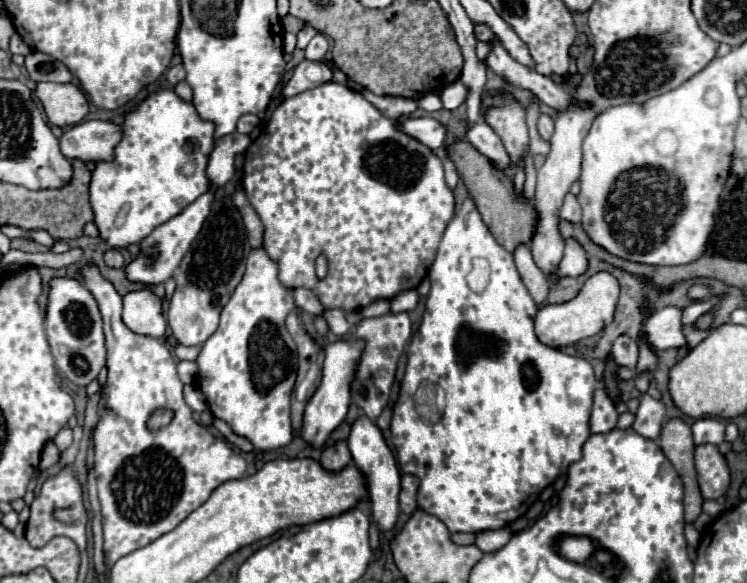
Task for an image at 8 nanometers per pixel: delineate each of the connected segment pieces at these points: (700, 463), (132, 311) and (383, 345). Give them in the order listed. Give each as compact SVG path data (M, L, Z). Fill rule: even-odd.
M699 444L695 448L695 466L703 498L719 498L729 490L731 472L725 456L715 444Z
M135 290L123 296L123 324L143 336L161 340L167 330L161 300L151 290Z
M405 312L401 314L385 314L379 318L363 318L357 324L357 332L353 334L355 338L363 338L367 342L353 386L351 386L351 400L359 406L359 410L369 416L371 420L377 420L381 410L387 406L389 400L389 388L395 380L395 368L397 360L405 350L405 344L411 338L411 322Z

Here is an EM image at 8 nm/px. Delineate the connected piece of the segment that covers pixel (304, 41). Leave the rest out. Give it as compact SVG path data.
M305 24L303 30L297 34L297 48L305 48L305 46L309 44L309 40L311 40L315 34L317 34L317 30L315 30L313 26Z

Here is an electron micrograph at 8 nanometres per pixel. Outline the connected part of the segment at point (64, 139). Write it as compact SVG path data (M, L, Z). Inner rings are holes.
M87 120L71 126L59 138L61 154L65 158L79 158L83 162L111 160L113 148L121 140L121 128L111 122Z

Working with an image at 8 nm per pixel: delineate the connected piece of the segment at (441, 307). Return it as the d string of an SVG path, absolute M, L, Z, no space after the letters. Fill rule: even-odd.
M467 198L463 202L463 206L459 208L457 216L449 222L449 226L447 226L447 230L443 234L437 258L435 258L435 262L429 268L429 280L431 280L431 292L427 296L427 304L425 304L421 326L419 326L417 334L411 338L409 348L407 348L407 370L405 370L403 380L401 380L399 400L397 400L395 408L393 408L391 444L393 444L393 448L397 452L397 462L399 462L401 472L413 474L413 476L417 476L421 480L419 494L417 494L419 508L423 508L425 512L437 516L451 532L473 532L473 534L477 534L477 532L483 532L483 530L505 528L511 522L515 522L517 518L521 518L529 510L529 506L537 500L541 490L547 488L557 476L565 474L571 462L581 458L581 448L583 448L585 440L591 434L591 430L589 430L589 416L591 416L591 408L593 408L593 392L595 392L595 386L597 386L597 380L595 380L595 374L593 374L593 366L585 358L581 358L581 356L569 356L569 354L565 354L565 352L561 352L557 348L545 346L545 344L541 344L537 340L535 330L533 330L533 318L537 314L537 304L531 298L529 290L525 288L525 284L523 284L523 280L521 280L521 276L519 276L519 272L515 268L513 254L497 244L493 234L483 224L483 220L481 220L481 216L479 216L479 212L477 212L477 208L475 208L471 198ZM475 258L485 258L489 262L489 266L491 266L489 284L485 286L485 290L481 294L473 292L467 286L467 274L471 272L471 266L473 266ZM423 380L433 380L433 382L437 382L447 392L445 412L443 412L441 420L431 424L431 426L427 426L419 418L419 414L415 410L415 402L413 402L413 394L415 394L415 390L419 388L419 384Z

